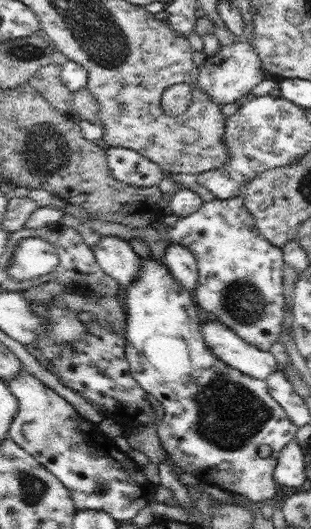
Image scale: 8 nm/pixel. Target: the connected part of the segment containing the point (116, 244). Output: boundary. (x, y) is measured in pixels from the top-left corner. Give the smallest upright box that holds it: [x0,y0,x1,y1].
[93,236,142,289]

